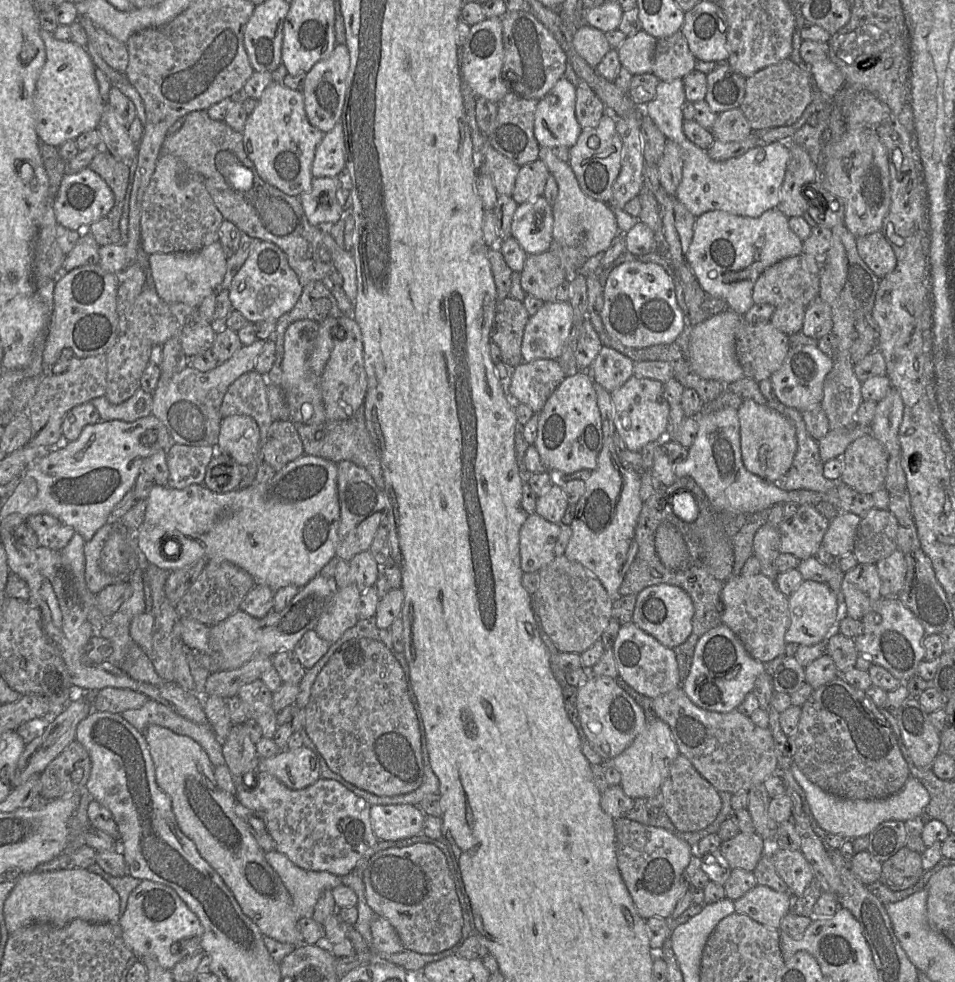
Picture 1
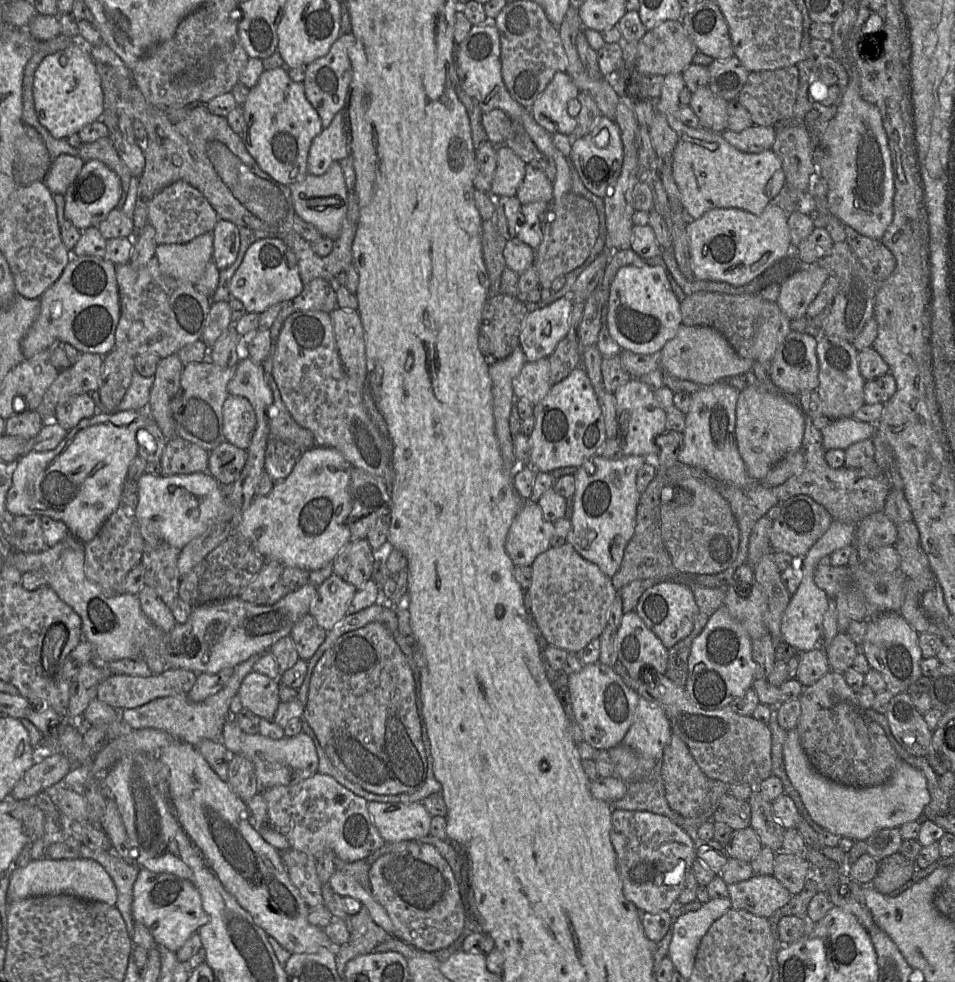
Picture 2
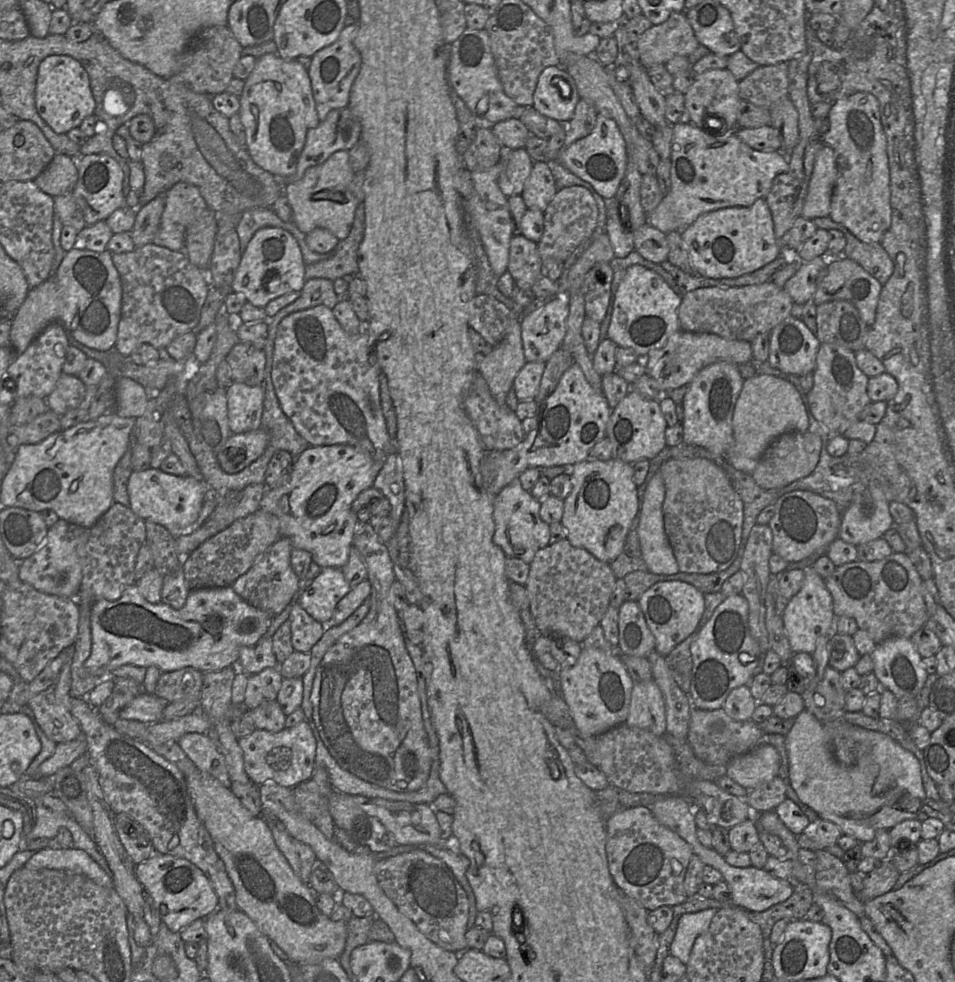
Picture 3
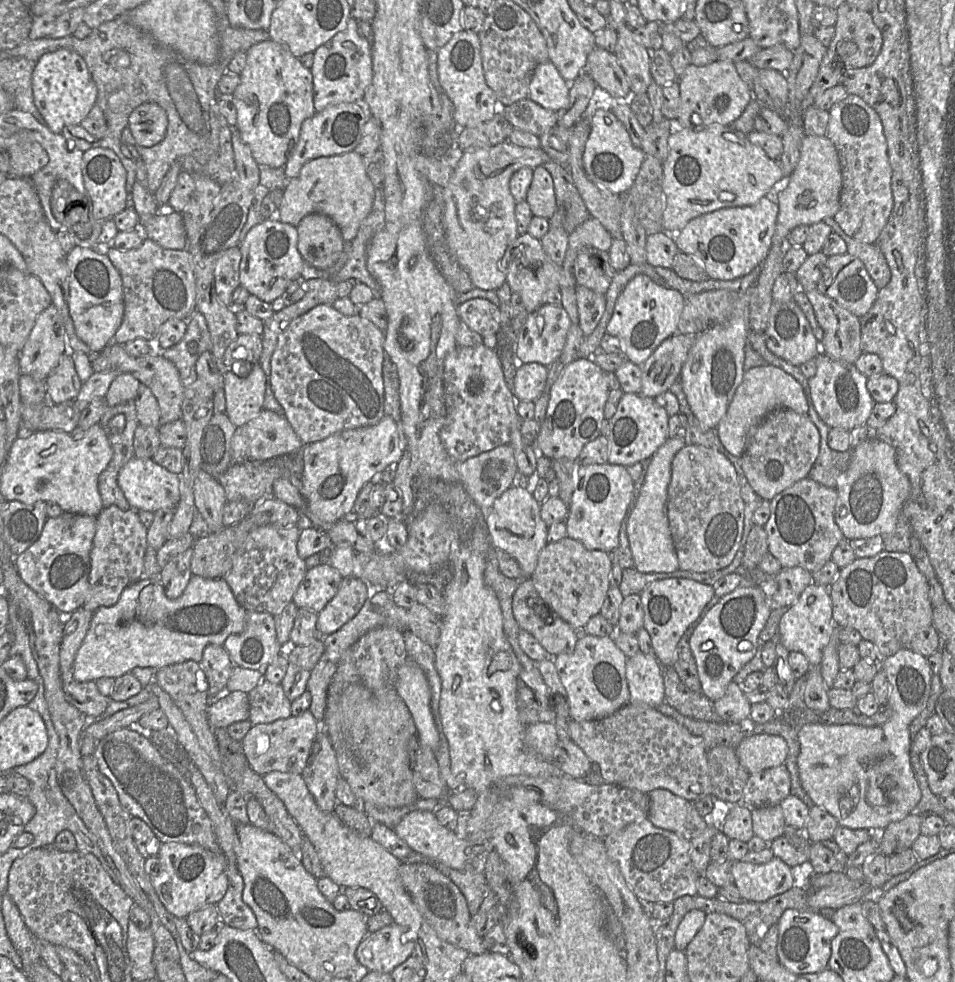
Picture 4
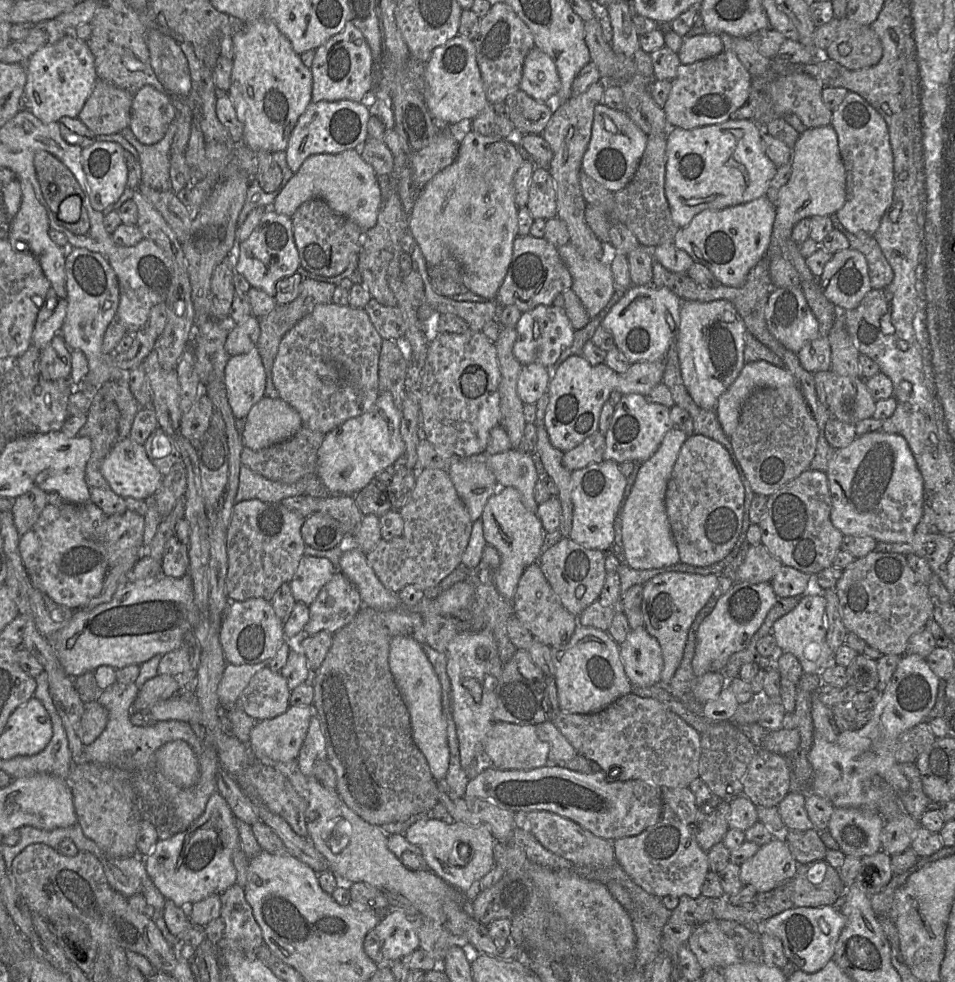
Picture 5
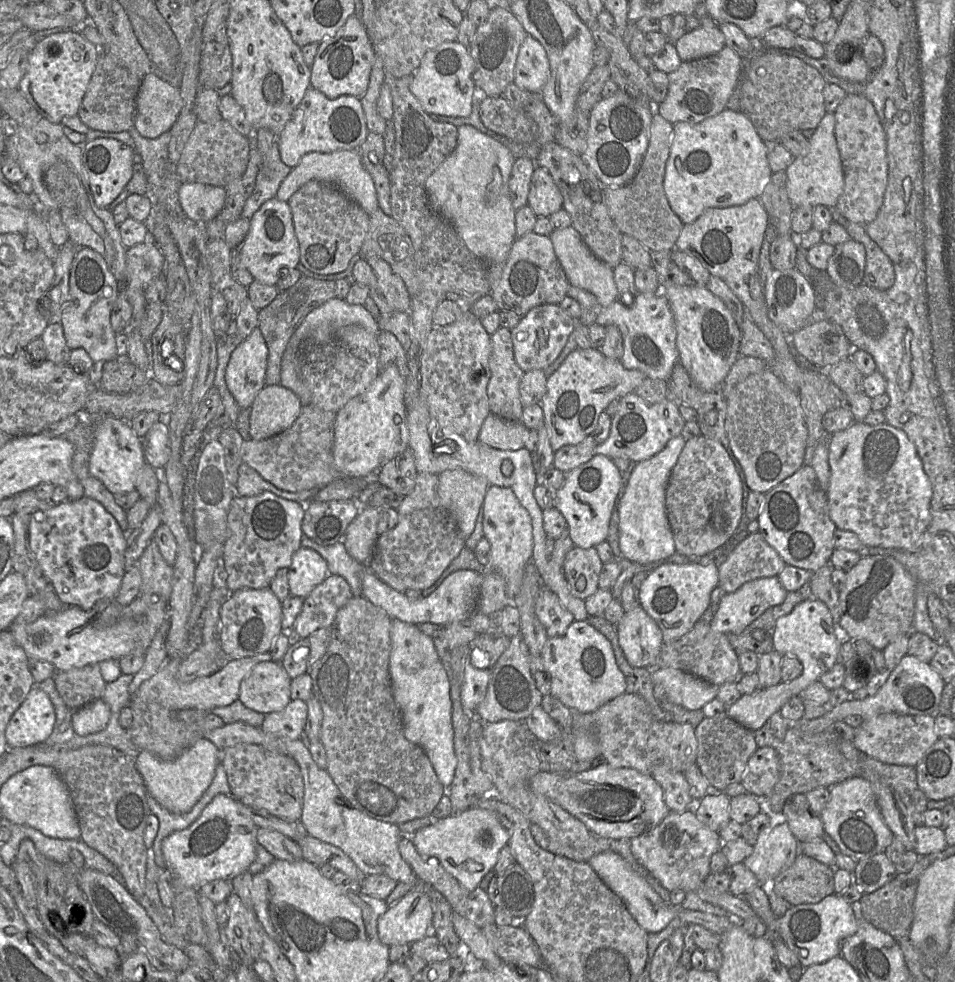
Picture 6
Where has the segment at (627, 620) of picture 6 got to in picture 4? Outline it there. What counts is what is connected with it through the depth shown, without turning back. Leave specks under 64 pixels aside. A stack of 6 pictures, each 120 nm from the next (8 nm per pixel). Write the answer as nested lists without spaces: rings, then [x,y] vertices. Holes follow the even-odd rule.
[[[639,651],[626,659],[626,680],[631,702],[639,702],[657,708],[665,702],[662,665],[655,654]]]

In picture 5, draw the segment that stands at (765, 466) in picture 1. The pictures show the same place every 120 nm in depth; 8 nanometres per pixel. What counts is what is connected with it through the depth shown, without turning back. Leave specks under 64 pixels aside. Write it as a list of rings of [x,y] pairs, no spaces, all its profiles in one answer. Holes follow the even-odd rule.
[[[764,360],[745,363],[716,405],[716,414],[725,434],[730,437],[735,431],[742,407],[753,391],[763,387],[782,386],[797,386],[795,377],[785,367]]]

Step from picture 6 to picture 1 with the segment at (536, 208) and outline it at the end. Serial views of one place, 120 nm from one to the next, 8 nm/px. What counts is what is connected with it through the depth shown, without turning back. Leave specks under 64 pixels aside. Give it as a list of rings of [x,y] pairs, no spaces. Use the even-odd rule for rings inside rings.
[[[540,159],[520,166],[512,198],[519,205],[542,196],[548,176],[548,168]]]

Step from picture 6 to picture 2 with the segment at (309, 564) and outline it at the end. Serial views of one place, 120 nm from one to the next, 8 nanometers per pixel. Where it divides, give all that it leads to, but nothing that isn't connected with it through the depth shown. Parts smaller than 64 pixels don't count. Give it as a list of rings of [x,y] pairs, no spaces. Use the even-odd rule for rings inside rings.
[[[331,574],[319,586],[310,603],[309,614],[325,631],[347,615],[347,608],[356,588],[335,574]]]

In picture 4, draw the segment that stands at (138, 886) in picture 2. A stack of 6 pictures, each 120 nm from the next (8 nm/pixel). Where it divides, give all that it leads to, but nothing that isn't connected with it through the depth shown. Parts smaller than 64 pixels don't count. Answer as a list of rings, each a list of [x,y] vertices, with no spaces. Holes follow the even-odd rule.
[[[162,843],[156,855],[145,859],[144,868],[161,902],[176,918],[186,918],[207,905],[216,905],[228,888],[226,856],[196,845]]]

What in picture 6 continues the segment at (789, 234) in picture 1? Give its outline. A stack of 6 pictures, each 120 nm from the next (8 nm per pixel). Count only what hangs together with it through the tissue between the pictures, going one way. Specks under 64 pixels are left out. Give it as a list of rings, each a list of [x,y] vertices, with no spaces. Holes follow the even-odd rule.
[[[759,198],[730,206],[708,208],[694,222],[684,224],[676,241],[676,249],[700,260],[713,276],[721,278],[742,302],[747,314],[768,338],[774,349],[774,360],[768,367],[789,388],[799,393],[802,367],[786,335],[769,317],[765,284],[759,273],[759,257],[769,215]]]

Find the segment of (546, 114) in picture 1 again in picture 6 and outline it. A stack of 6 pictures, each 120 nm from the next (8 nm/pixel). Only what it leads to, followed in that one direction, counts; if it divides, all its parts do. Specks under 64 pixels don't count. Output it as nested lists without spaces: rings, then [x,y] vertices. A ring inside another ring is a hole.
[[[527,35],[519,49],[513,83],[530,93],[539,94],[549,76],[550,66],[545,49],[534,37]]]

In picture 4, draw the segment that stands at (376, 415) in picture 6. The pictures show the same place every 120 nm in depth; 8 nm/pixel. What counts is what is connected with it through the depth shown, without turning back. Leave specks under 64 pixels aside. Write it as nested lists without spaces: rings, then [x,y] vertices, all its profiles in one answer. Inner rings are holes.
[[[384,415],[380,422],[373,426],[343,430],[321,441],[302,447],[304,467],[300,476],[301,494],[306,501],[305,511],[300,511],[297,526],[302,530],[313,526],[327,532],[328,528],[353,511],[355,500],[362,487],[374,476],[396,466],[402,457],[402,444],[394,419]]]

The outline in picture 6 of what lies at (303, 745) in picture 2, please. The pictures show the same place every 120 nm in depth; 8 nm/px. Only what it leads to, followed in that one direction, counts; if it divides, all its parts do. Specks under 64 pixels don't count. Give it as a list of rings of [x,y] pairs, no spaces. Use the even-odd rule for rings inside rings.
[[[300,699],[291,700],[283,710],[266,714],[261,729],[279,738],[302,739],[307,716],[307,703]]]

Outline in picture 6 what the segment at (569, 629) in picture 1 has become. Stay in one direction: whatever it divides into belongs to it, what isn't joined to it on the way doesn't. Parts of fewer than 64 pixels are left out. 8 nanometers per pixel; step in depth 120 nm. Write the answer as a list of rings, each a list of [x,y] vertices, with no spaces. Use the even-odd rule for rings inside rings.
[[[594,547],[571,548],[565,556],[562,572],[574,597],[585,600],[597,591],[602,565]]]

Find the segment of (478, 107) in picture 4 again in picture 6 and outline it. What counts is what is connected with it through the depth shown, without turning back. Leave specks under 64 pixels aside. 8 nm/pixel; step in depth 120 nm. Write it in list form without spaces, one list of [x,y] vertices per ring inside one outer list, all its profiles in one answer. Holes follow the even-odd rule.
[[[457,41],[444,42],[429,50],[411,76],[410,90],[427,114],[467,117],[477,88],[473,81],[474,61],[469,49]]]

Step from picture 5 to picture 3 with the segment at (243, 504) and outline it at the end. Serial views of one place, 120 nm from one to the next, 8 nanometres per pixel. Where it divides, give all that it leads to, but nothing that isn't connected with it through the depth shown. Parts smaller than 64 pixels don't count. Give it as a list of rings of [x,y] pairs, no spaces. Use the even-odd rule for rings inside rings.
[[[280,537],[263,553],[258,555],[249,570],[238,577],[231,588],[253,607],[276,616],[283,611],[298,589],[299,578],[290,565],[290,554],[293,549],[287,537]]]

